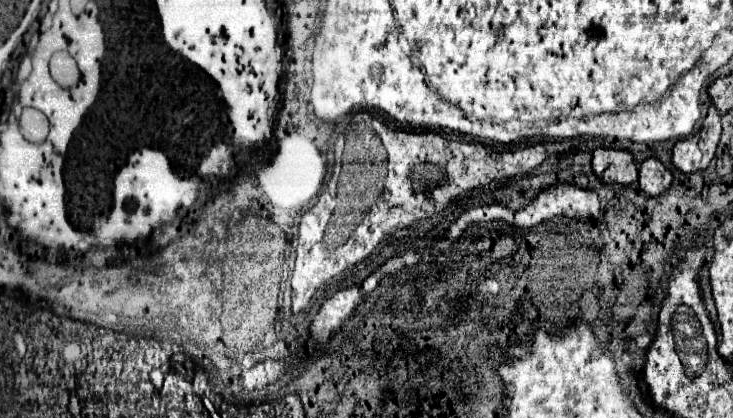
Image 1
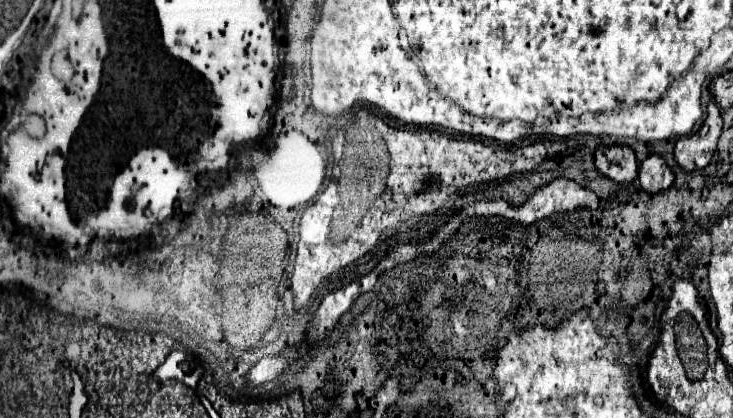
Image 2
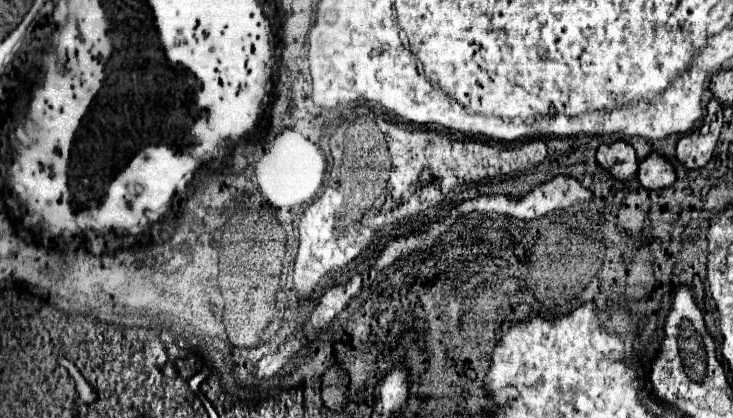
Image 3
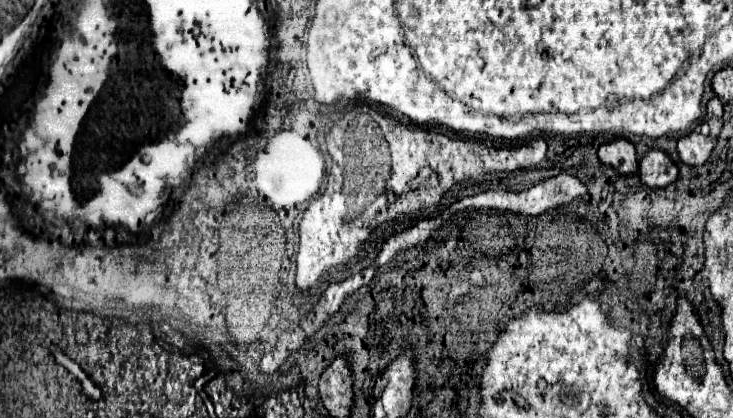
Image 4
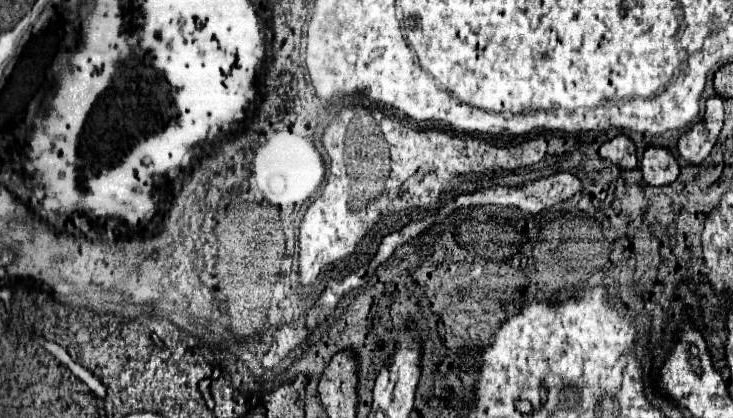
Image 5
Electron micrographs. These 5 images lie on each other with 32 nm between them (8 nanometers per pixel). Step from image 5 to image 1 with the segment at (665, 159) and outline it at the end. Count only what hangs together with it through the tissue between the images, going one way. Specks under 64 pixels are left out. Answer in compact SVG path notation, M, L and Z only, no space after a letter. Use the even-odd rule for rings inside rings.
M646 158L640 166L640 188L650 194L650 196L658 196L662 192L666 192L672 184L672 172L658 160L658 158Z

